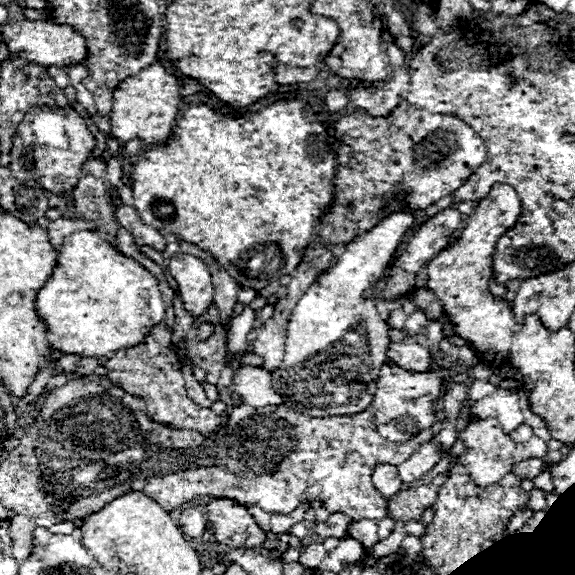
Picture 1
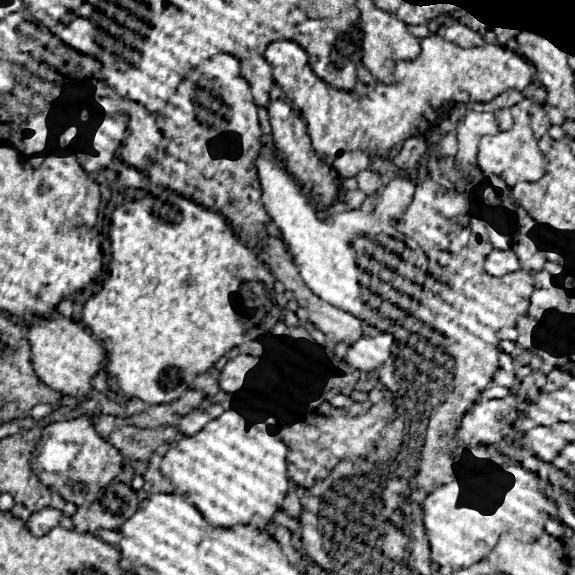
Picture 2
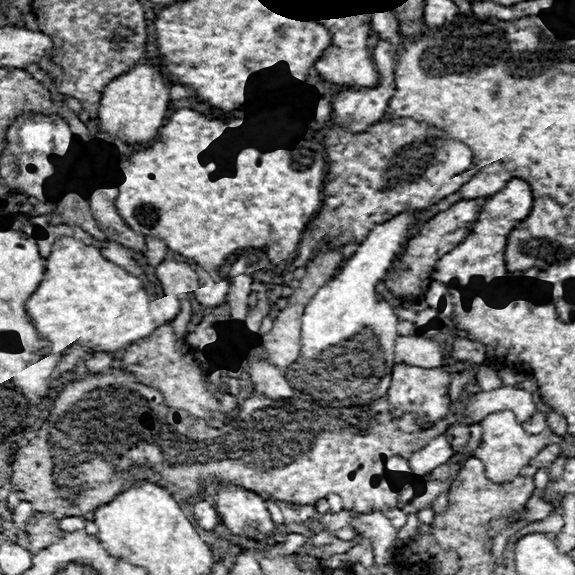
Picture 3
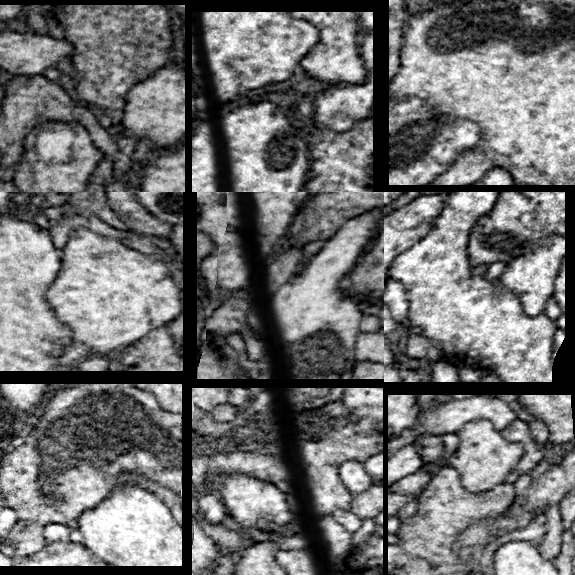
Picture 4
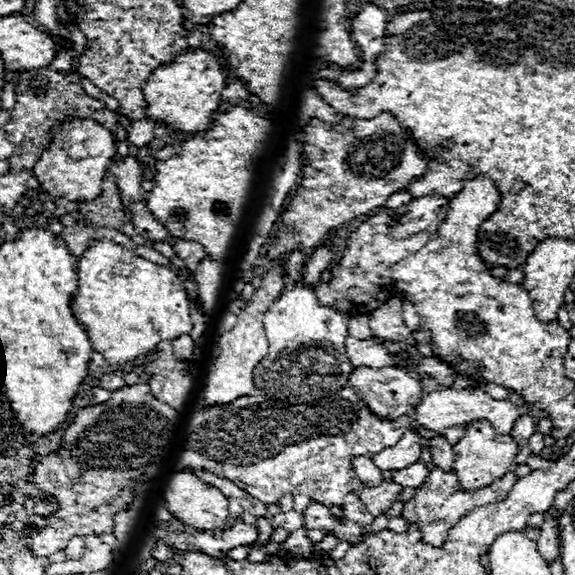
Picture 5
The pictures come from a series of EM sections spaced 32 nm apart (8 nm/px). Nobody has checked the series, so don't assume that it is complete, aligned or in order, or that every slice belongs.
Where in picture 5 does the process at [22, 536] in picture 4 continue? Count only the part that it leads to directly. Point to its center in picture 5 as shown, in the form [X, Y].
[75, 549]

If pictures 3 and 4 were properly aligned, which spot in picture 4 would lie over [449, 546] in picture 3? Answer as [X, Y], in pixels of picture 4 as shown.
[418, 556]

